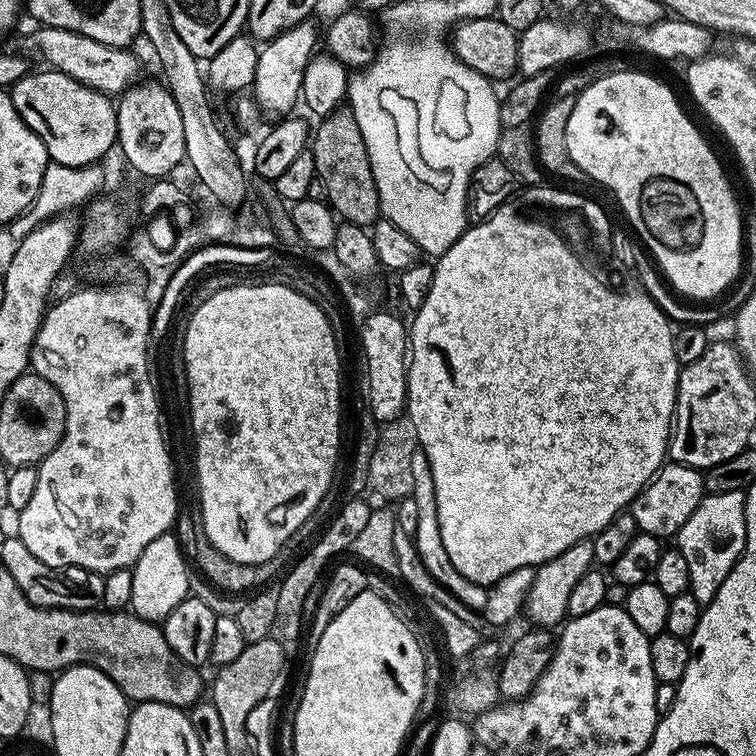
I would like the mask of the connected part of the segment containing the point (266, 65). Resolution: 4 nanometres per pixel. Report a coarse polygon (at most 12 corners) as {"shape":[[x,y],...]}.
{"shape":[[311,19],[260,48],[250,92],[265,113],[298,104],[317,51]]}

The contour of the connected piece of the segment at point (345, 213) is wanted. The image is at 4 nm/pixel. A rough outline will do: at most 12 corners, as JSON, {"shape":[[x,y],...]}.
{"shape":[[352,109],[310,136],[316,175],[341,221],[381,218],[374,170]]}

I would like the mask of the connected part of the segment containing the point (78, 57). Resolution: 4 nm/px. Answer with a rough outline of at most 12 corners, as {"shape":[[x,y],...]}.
{"shape":[[41,27],[45,65],[113,98],[139,77],[128,48]]}

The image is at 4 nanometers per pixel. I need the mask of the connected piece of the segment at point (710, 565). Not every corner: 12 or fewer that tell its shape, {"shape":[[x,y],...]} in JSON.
{"shape":[[710,492],[674,546],[701,606],[744,554],[744,492]]}

